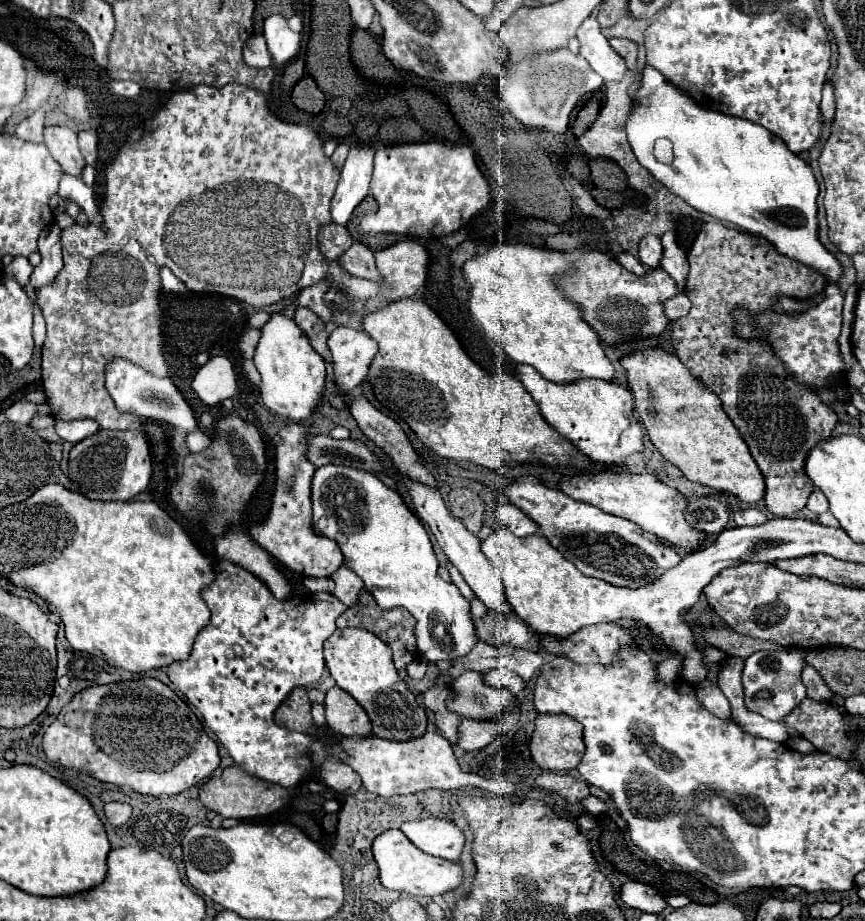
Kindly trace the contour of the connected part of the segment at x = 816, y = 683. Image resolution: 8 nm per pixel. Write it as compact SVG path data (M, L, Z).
M805 666L805 668L803 668L801 680L803 680L803 684L807 686L807 696L809 696L811 700L831 700L831 698L833 698L831 690L829 690L827 684L823 682L823 678L821 678L819 674L815 674L811 666Z

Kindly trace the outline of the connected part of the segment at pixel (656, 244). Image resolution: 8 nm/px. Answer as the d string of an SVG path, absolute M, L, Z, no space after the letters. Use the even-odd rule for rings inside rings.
M645 236L639 244L639 260L647 268L655 270L661 268L661 258L663 258L663 246L657 236Z

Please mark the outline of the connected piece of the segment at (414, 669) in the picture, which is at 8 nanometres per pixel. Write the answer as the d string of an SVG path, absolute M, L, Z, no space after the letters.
M417 658L417 660L413 660L411 664L407 664L407 668L405 668L405 670L407 670L407 674L409 674L411 678L422 679L423 674L426 673L427 664L429 664L427 660L423 660L423 658Z

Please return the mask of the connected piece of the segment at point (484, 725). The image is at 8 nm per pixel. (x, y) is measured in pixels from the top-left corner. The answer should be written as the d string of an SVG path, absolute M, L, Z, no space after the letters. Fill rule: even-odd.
M461 720L459 724L459 740L457 746L465 752L481 750L491 740L497 738L501 724L497 722L475 722L475 720Z

